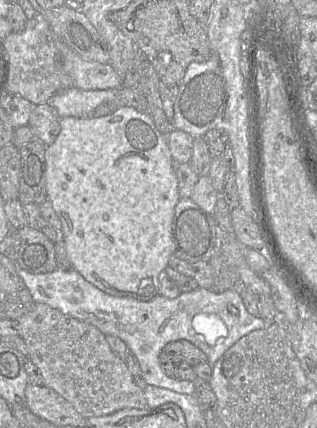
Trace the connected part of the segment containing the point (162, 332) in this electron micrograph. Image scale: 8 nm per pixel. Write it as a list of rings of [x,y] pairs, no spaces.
[[[17,265],[17,273],[30,291],[35,302],[44,303],[68,316],[91,324],[104,335],[113,335],[123,340],[128,346],[130,353],[138,360],[142,371],[142,378],[147,385],[170,389],[182,394],[194,395],[196,383],[205,381],[197,380],[196,382],[191,382],[168,377],[159,362],[159,355],[166,344],[178,340],[188,340],[206,354],[207,362],[213,366],[223,353],[241,337],[253,330],[267,326],[267,323],[260,316],[253,316],[247,311],[237,289],[228,289],[224,292],[216,293],[211,289],[198,287],[190,292],[182,292],[173,299],[157,294],[151,300],[141,302],[131,298],[111,296],[88,282],[75,269],[56,269],[47,273],[34,274]]]

